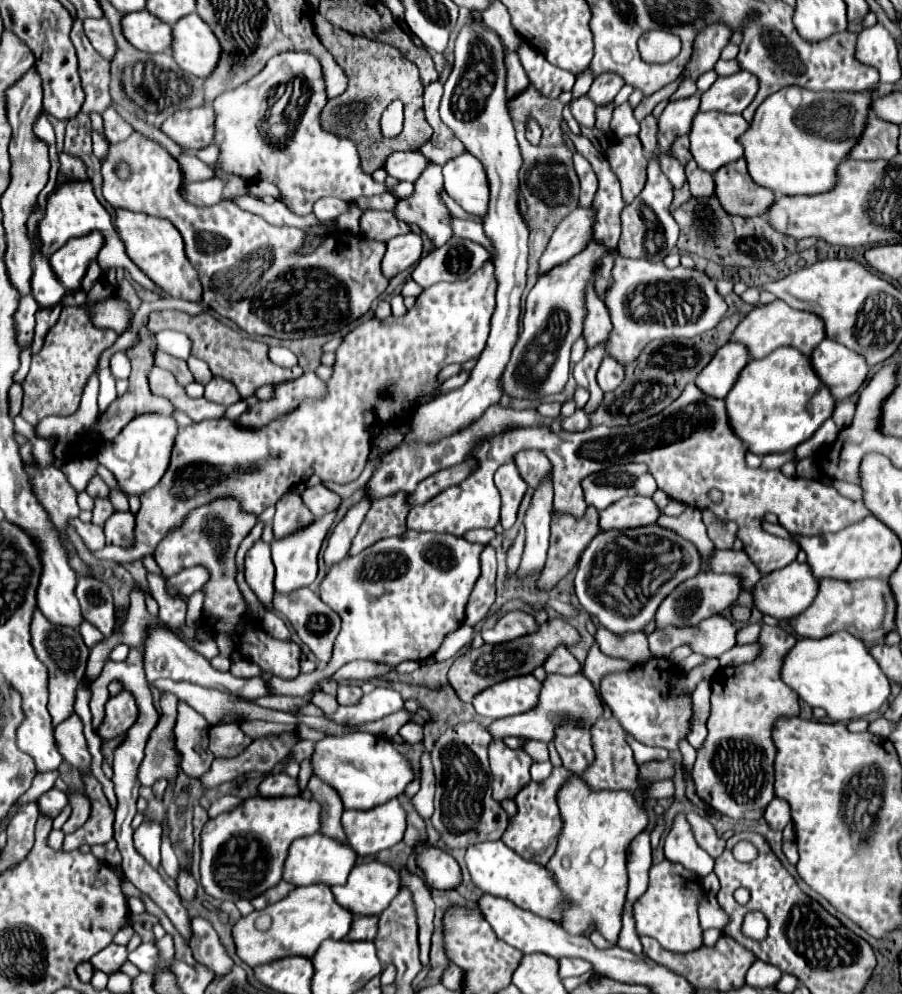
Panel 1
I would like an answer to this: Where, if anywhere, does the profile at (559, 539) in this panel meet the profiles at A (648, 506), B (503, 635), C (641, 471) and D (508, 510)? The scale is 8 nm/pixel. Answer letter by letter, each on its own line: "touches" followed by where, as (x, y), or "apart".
A: touches (598, 521)
B: apart
C: touches (594, 507)
D: apart

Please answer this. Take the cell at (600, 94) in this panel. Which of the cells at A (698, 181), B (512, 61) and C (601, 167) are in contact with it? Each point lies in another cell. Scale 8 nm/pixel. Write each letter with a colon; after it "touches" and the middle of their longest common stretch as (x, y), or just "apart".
A: apart
B: apart
C: apart

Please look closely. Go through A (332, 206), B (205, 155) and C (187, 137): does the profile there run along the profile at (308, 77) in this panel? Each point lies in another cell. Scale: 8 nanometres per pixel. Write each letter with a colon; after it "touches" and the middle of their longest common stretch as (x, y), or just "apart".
A: touches (329, 195)
B: touches (219, 151)
C: touches (214, 121)

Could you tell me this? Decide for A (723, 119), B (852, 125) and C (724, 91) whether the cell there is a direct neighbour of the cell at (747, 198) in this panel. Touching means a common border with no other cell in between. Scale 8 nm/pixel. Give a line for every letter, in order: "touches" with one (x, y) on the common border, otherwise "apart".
A: touches (727, 164)
B: touches (757, 182)
C: apart

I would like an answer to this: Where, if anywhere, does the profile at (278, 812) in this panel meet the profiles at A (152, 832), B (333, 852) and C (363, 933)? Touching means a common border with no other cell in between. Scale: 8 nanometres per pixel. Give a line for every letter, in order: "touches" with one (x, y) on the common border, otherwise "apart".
A: apart
B: touches (289, 848)
C: apart

